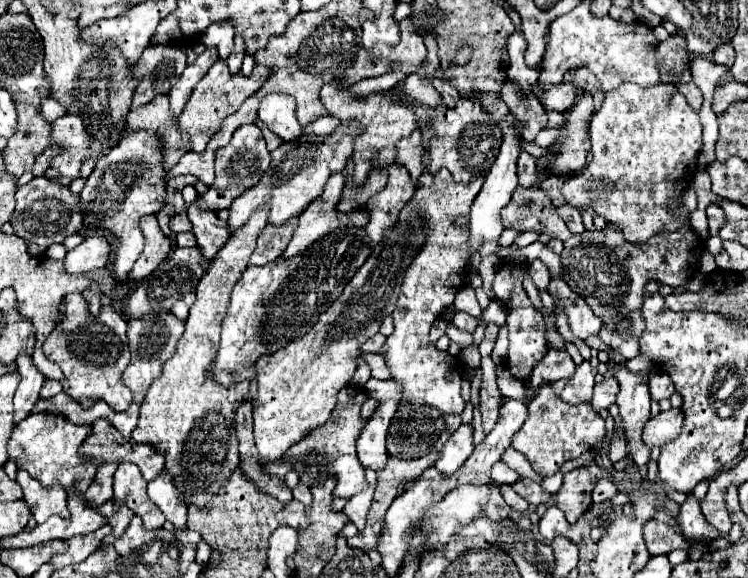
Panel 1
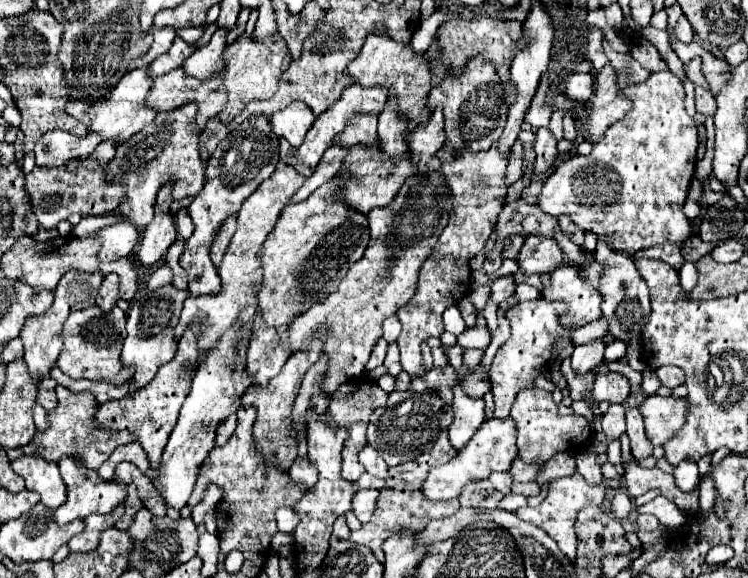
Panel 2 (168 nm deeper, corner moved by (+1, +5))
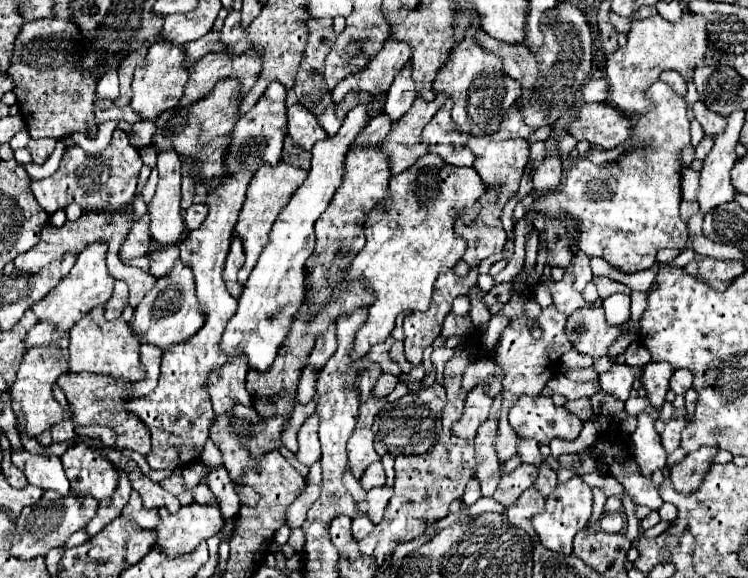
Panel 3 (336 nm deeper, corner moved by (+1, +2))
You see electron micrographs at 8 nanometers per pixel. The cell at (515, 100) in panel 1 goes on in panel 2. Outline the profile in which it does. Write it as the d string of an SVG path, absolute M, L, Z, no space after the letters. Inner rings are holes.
M539 128L537 130L537 140L533 144L533 150L537 154L535 160L535 172L543 174L547 172L547 168L555 162L557 158L557 138L553 136L553 132L549 128Z

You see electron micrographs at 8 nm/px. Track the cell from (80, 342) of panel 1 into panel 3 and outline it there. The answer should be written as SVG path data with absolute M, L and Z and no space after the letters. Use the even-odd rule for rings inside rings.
M99 305L91 309L83 319L79 319L71 327L71 343L69 343L69 371L73 373L101 373L111 377L123 377L125 381L141 381L145 377L145 369L139 359L139 339L133 337L131 327L123 321L123 317L117 317L113 321L105 319L105 309Z

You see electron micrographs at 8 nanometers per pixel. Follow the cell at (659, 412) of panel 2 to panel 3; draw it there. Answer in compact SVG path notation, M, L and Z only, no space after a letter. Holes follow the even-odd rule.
M685 417L681 419L671 419L667 425L665 425L665 431L661 435L661 441L663 441L663 447L667 453L673 453L677 447L679 447L679 441L681 441L681 431L685 429L687 421Z

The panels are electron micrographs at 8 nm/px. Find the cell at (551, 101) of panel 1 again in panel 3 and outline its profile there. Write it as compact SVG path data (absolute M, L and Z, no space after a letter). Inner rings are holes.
M593 79L593 81L589 81L583 89L583 99L587 101L587 103L593 103L593 101L605 101L607 99L607 93L609 93L609 83L607 83L607 79Z

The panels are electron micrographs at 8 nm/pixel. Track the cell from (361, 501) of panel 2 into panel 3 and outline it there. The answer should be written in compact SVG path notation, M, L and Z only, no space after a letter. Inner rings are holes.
M377 487L377 489L371 489L371 491L367 493L367 505L369 505L367 517L369 517L373 523L381 523L383 511L385 511L391 495L393 495L393 489L391 489L391 487Z

